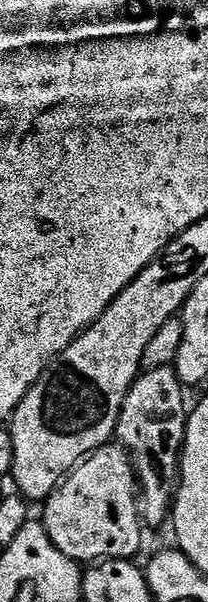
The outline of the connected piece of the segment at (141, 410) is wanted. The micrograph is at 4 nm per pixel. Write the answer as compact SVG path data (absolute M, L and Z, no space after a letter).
M176 368L150 369L142 372L129 388L117 420L116 440L124 445L137 473L141 519L146 526L170 520L181 468L181 446L185 444L186 386L181 384Z

